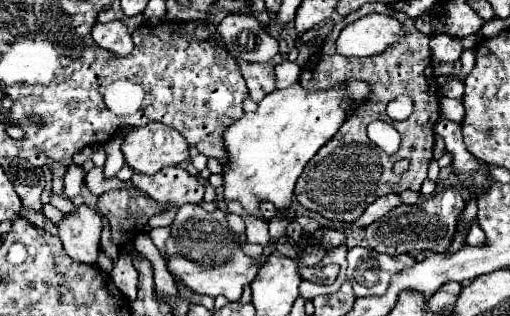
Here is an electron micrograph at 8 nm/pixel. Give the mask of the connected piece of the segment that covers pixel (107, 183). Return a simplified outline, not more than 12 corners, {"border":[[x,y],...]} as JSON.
{"border":[[94,167],[86,179],[86,187],[94,193],[110,189],[134,189],[132,181],[118,177],[102,177],[102,169]]}

